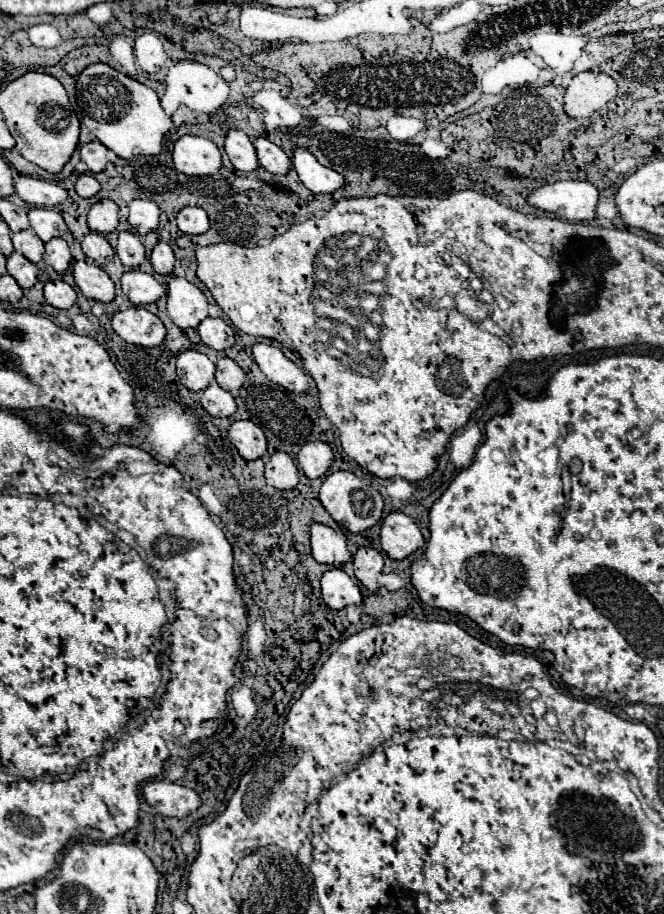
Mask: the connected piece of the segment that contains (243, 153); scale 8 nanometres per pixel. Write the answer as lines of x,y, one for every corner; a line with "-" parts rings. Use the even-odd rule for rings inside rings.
230,130
226,136
226,152
230,162
244,172
252,172
260,166
258,156
256,156
256,148
252,144
252,140
242,132
242,130

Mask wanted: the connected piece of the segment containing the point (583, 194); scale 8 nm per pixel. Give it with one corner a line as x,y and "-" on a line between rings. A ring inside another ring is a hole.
564,180
546,184
528,194
526,202
540,210
552,212
558,218
570,222
594,220
594,210
598,204
598,190
590,182

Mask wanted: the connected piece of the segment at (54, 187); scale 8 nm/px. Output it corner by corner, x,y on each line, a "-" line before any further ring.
20,176
14,186
16,194
32,206
56,206
68,198
68,192
62,186
32,176

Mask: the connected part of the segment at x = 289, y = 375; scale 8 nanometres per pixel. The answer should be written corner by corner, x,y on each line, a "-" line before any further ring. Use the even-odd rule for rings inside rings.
256,344
252,348
252,354
254,354
256,364
266,374
268,380
276,382
278,386
282,386
294,394
308,392
306,374
292,360
288,360
282,354
282,350
278,350
272,344

